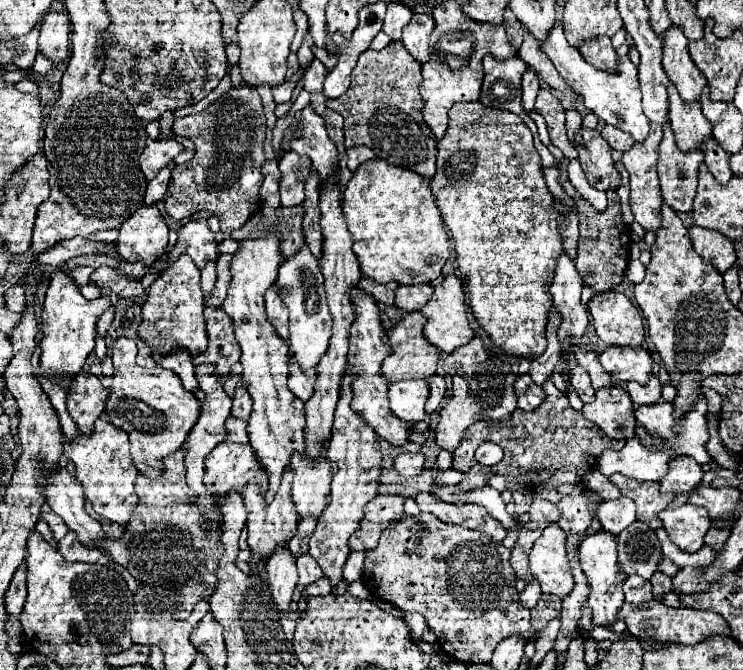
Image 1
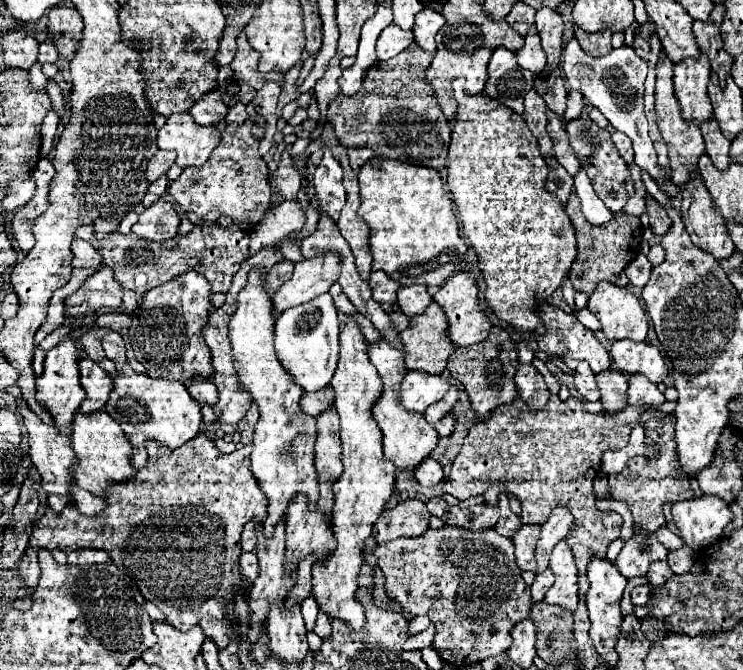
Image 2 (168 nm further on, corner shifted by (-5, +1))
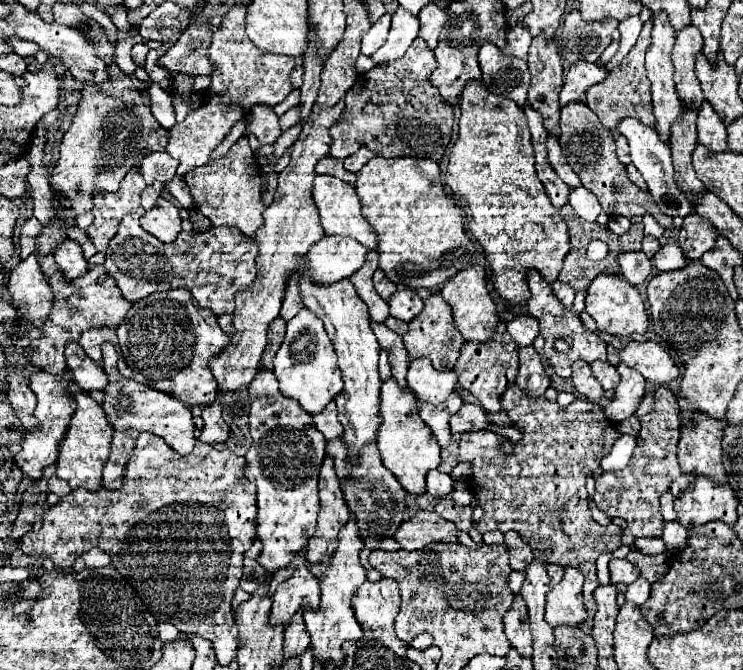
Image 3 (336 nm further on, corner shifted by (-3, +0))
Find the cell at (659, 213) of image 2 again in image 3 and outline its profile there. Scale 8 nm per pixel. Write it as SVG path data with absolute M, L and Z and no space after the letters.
M571 102L567 106L561 108L561 148L563 154L567 158L567 162L571 164L571 168L579 174L581 184L591 190L597 200L603 206L603 212L607 216L637 216L637 214L653 214L655 220L663 226L663 228L671 228L673 220L669 220L669 216L661 214L661 210L657 210L657 204L653 202L653 196L649 192L641 192L641 188L637 188L625 170L625 164L619 162L617 154L615 154L615 142L613 142L613 134L611 130L603 128L599 118L589 110L587 104L583 102Z

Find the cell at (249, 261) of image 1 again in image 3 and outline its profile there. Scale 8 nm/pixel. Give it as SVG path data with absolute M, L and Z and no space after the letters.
M259 368L253 382L249 384L249 428L253 444L249 452L245 454L247 466L245 466L245 478L251 480L257 486L257 538L263 542L263 552L257 558L257 562L265 570L279 570L287 566L293 558L293 552L299 552L307 546L307 540L315 532L317 524L317 512L319 512L319 496L317 496L317 480L319 480L319 468L325 458L325 438L323 434L313 426L313 418L305 414L293 402L291 398L285 398L277 386L277 376L273 370Z

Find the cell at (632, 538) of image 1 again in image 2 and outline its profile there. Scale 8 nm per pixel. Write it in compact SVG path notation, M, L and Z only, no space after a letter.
M633 535L629 539L613 565L625 575L625 579L643 577L653 561L667 559L667 549L655 541L655 535Z

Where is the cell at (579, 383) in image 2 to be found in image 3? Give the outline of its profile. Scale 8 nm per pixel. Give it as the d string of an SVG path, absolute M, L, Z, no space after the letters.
M577 360L573 362L573 374L571 374L571 382L575 386L575 390L585 396L591 402L599 402L603 398L603 388L597 382L597 378L591 372L591 366L585 360Z

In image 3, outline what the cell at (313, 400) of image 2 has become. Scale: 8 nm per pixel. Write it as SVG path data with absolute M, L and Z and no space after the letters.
M329 402L329 406L325 406L325 410L321 410L321 414L315 414L313 416L313 422L315 422L317 430L323 432L325 440L339 438L343 434L341 432L341 424L337 420L337 410L335 410L333 402Z

